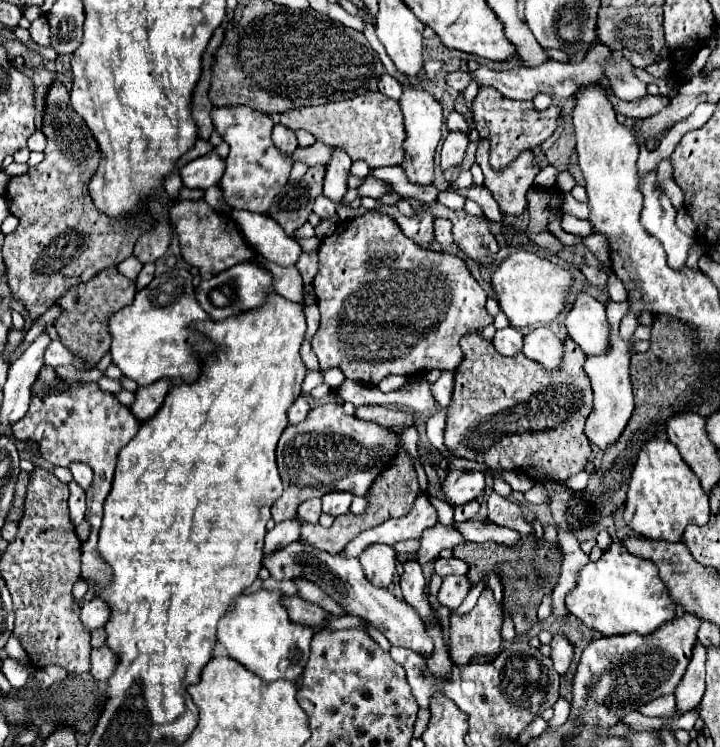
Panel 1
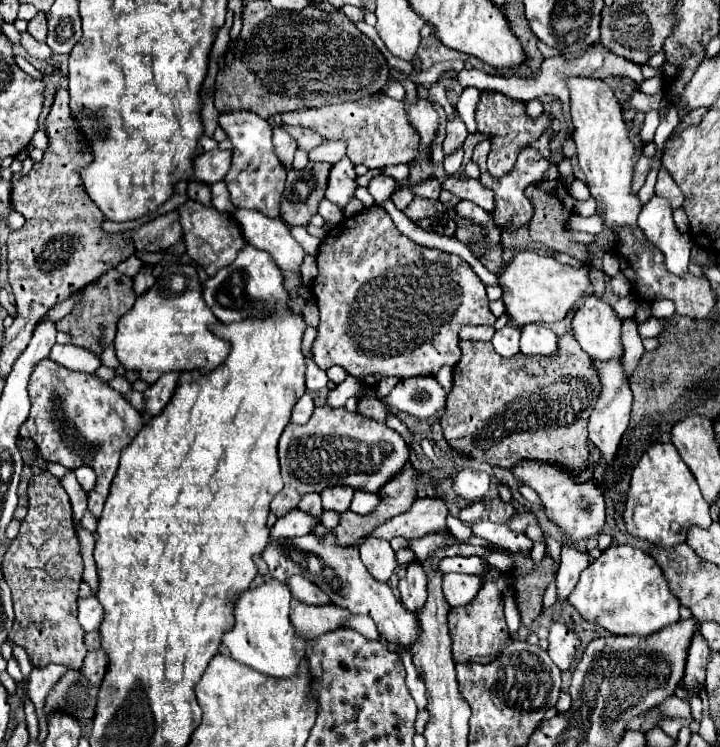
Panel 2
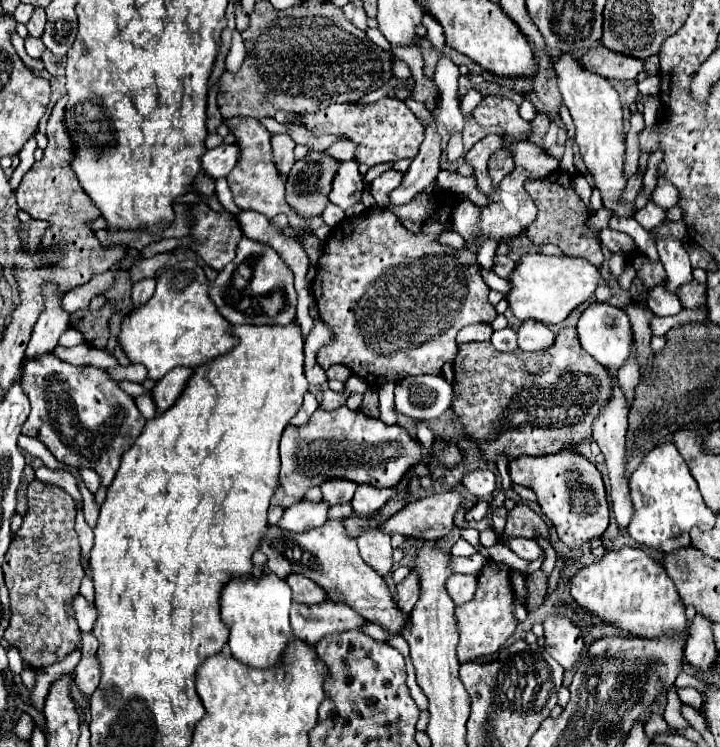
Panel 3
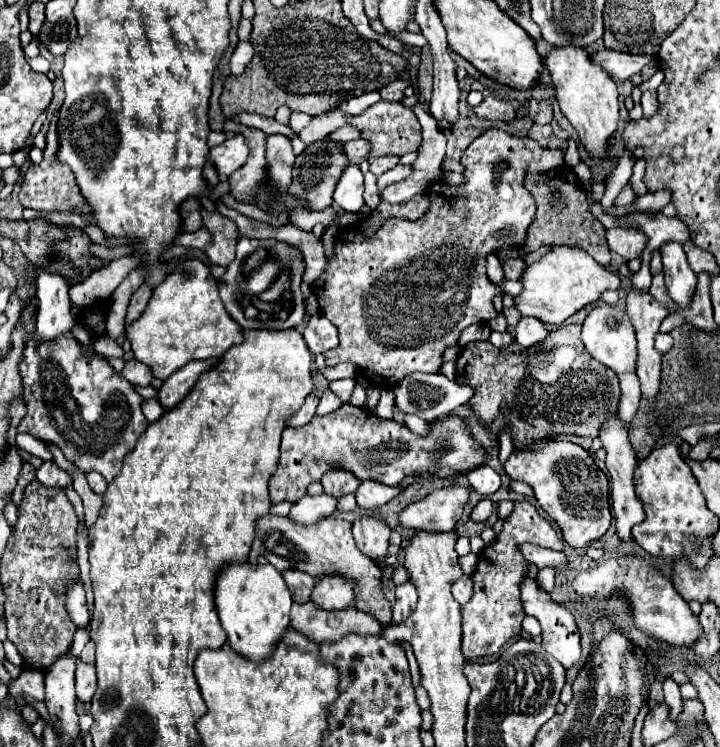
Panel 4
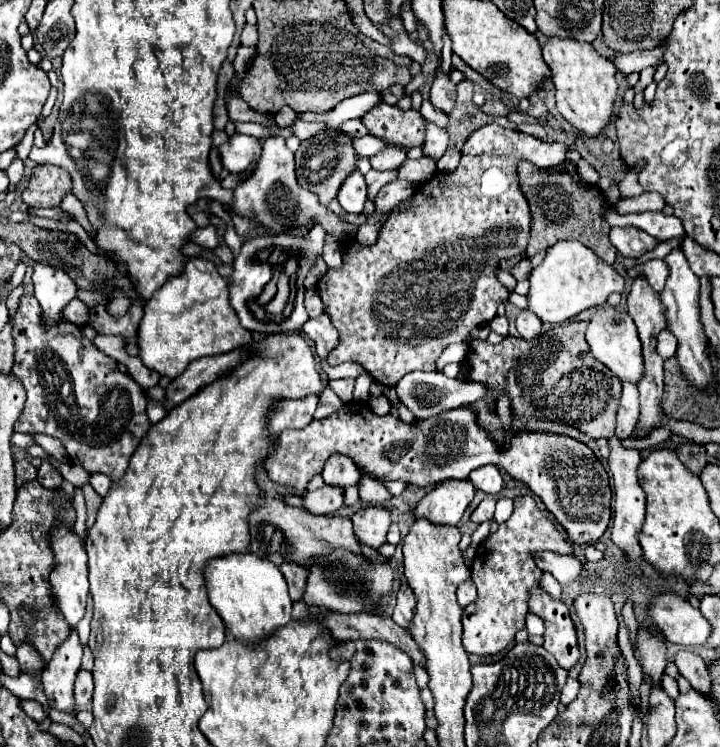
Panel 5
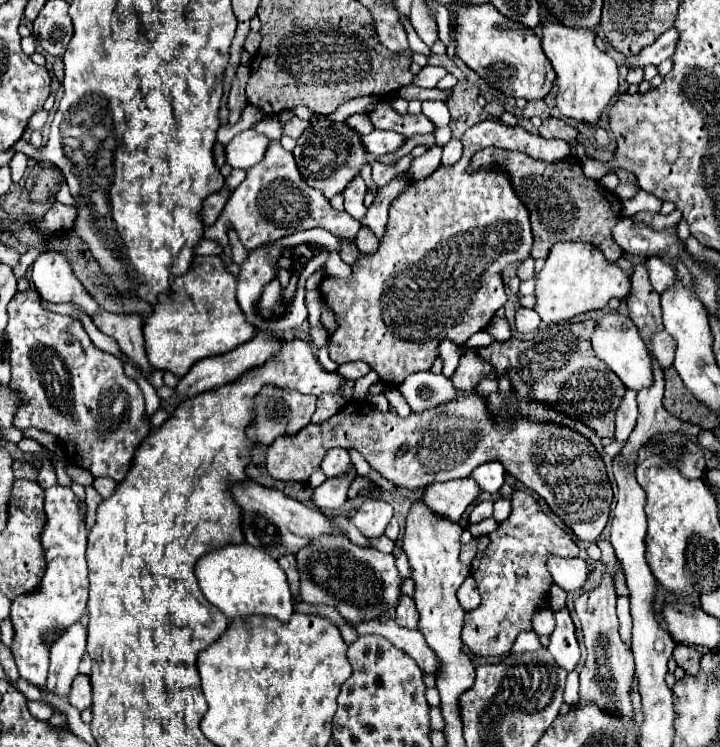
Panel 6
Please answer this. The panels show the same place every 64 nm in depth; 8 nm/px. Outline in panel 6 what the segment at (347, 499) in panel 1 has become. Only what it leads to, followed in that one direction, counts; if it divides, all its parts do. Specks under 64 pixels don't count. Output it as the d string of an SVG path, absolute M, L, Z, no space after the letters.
M332 448L324 462L322 462L322 470L326 474L326 478L332 478L332 476L340 476L340 474L346 474L354 468L352 460L350 460L350 454L342 448Z

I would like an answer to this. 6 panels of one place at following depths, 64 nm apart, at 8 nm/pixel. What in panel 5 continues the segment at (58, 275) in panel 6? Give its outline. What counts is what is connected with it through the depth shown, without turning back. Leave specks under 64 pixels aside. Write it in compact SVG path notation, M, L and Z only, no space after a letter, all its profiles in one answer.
M34 264L34 296L42 306L42 324L56 326L66 322L64 308L76 298L78 286L74 280L50 264Z

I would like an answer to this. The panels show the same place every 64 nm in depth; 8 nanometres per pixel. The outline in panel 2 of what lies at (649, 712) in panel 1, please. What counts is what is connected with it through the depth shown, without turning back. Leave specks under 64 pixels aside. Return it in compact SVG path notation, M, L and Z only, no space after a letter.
M668 696L664 702L660 702L658 706L652 706L650 710L662 714L662 716L670 716L670 718L688 718L690 716L690 704L682 702L678 696Z

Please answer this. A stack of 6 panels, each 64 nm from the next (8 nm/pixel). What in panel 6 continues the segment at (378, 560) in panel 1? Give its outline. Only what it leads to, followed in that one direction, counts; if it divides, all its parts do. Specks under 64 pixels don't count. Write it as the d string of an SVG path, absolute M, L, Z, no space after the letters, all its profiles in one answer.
M366 498L362 502L362 508L358 508L358 512L354 514L352 522L366 538L378 538L384 534L390 518L392 506L388 502L384 502L382 498Z

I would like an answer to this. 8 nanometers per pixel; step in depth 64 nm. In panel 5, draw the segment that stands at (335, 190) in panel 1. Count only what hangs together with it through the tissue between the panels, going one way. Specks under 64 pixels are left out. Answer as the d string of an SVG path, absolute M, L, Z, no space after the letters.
M354 170L340 186L338 190L338 202L346 212L352 214L360 214L364 210L364 202L366 202L366 182L364 176L360 174L360 170Z

